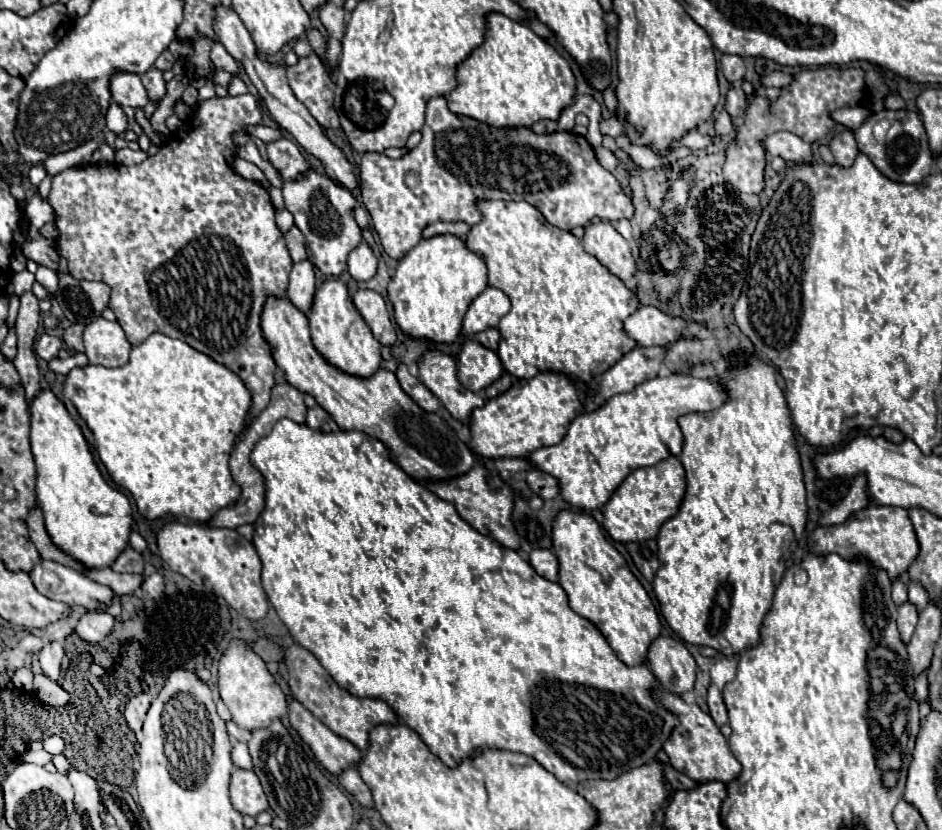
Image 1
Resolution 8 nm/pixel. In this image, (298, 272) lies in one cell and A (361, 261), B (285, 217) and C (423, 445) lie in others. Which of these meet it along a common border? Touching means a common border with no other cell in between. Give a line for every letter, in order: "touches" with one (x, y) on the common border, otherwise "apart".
A: apart
B: apart
C: touches (294, 305)

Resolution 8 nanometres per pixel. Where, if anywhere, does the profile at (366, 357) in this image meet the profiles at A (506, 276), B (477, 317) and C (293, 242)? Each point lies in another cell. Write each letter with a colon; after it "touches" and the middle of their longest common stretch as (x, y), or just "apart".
A: apart
B: apart
C: apart

